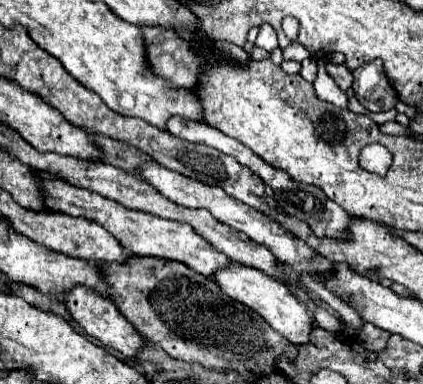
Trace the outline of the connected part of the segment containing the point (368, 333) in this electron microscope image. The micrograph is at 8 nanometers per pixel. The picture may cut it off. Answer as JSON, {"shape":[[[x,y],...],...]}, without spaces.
{"shape":[[[366,322],[364,328],[360,330],[358,338],[360,338],[362,346],[366,346],[366,350],[370,350],[370,352],[380,352],[380,350],[384,350],[384,346],[386,346],[386,342],[388,342],[390,332],[386,332],[386,330],[382,330],[382,328],[372,326],[372,324]]]}

